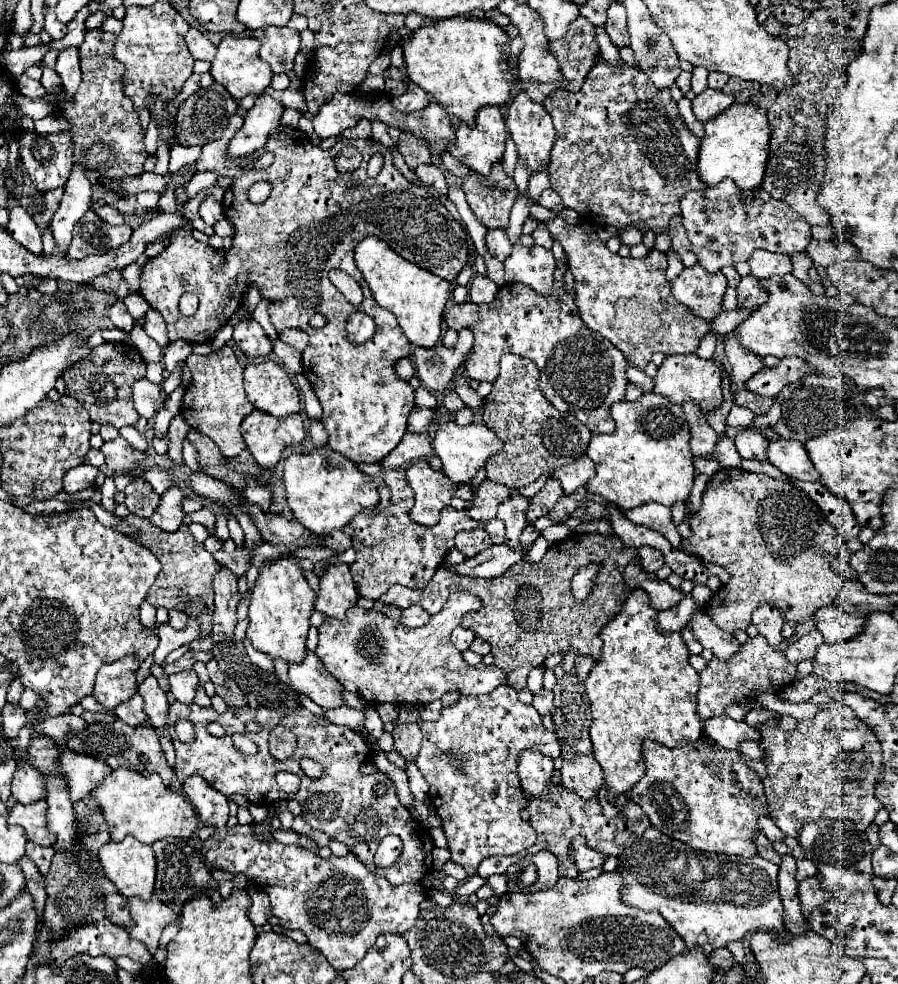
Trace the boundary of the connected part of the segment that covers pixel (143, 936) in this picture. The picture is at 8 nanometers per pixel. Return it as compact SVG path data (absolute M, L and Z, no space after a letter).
M152 895L148 900L135 897L134 904L132 902L130 905L130 914L136 922L134 927L128 929L130 937L142 941L152 955L158 949L158 941L164 927L168 927L172 921L178 919L176 911L164 905L156 895Z

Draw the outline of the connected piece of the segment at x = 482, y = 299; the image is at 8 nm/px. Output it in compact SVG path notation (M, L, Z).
M476 275L468 285L468 299L472 303L490 303L496 297L496 293L498 293L496 283L492 283L480 275Z

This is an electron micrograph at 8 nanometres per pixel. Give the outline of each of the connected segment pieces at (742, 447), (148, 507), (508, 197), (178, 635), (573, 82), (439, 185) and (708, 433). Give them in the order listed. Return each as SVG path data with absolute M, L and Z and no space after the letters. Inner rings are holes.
M742 429L736 437L736 449L742 455L742 459L758 459L758 461L766 461L766 447L768 447L768 439L764 439L764 435L760 435L754 429Z
M142 477L132 479L128 483L128 487L124 489L124 493L126 493L124 505L128 507L130 513L134 513L138 517L150 517L156 511L158 503L160 503L160 495Z
M498 163L494 171L496 177L482 177L478 173L472 173L462 181L462 187L472 213L486 229L506 229L518 191L512 177L502 171L502 163ZM492 179L498 179L498 185L490 187L488 183Z
M168 623L156 627L156 635L158 635L160 643L158 643L156 651L154 651L154 661L158 665L162 665L168 653L172 653L174 649L178 649L182 645L188 645L194 637L198 639L198 623L196 623L196 635L194 635L194 631L188 631L188 629L186 631L176 631Z
M578 17L562 39L550 43L550 51L562 67L562 75L566 79L564 89L572 93L580 91L592 63L600 57L594 25L588 19Z
M420 165L416 169L416 175L424 185L434 187L442 197L448 197L448 185L446 185L442 169L438 169L436 165Z
M692 401L684 403L684 405L682 405L682 411L684 411L684 415L686 415L686 419L688 419L688 425L690 425L690 435L692 435L690 447L692 447L692 453L694 453L696 457L700 457L700 455L712 451L714 445L716 445L716 441L718 441L718 435L716 435L716 431L708 425L706 415L704 415L704 413L700 411L700 407L696 407L696 403L692 403Z

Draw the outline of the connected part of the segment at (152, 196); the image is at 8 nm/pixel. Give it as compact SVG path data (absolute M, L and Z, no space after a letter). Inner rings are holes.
M140 193L138 197L136 197L136 201L138 201L138 205L142 207L142 209L154 209L156 207L156 203L158 203L158 199L160 199L160 195L158 193Z

